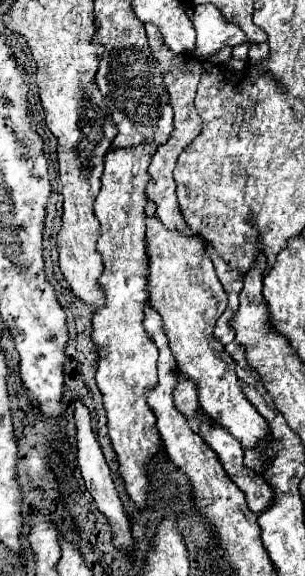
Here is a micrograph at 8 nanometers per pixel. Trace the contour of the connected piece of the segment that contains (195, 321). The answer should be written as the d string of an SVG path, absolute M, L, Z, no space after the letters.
M155 216L147 218L147 252L151 258L151 274L147 284L149 298L153 308L163 318L163 328L181 374L195 380L199 406L221 428L235 436L243 448L255 446L267 438L267 422L243 394L235 360L213 338L215 322L227 308L227 292L219 284L211 260L205 256L203 244L179 232L165 230L161 220Z

